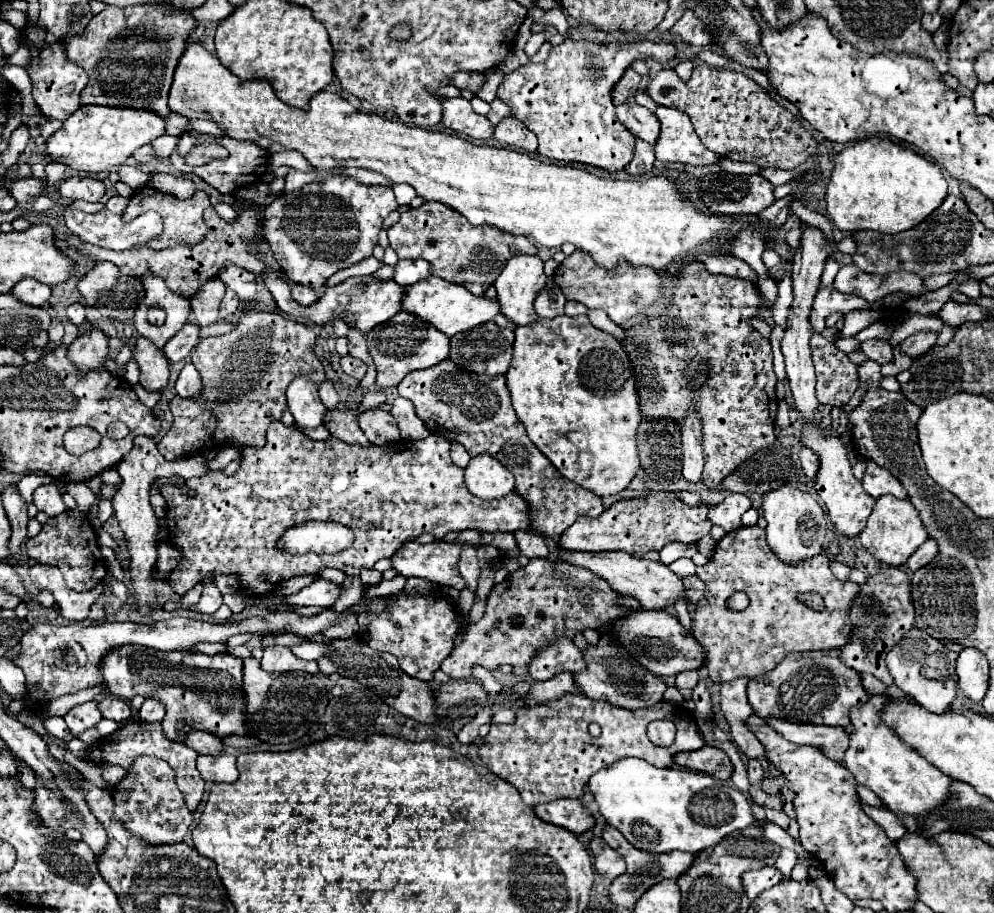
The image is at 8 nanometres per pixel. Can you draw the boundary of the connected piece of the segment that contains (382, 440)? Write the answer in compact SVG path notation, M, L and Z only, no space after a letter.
M380 408L362 410L358 414L358 424L362 432L366 434L366 438L376 446L384 446L384 444L400 440L396 420L392 418L390 412L384 412Z

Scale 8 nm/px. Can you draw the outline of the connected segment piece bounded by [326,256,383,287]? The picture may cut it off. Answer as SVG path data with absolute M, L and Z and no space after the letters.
M371 256L351 267L338 271L327 280L326 285L328 287L332 287L336 284L339 284L340 282L343 282L348 277L371 275L382 265L382 261L377 260L375 257Z

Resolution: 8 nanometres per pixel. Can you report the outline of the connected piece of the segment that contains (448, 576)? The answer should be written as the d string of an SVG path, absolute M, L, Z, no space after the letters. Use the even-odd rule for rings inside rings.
M466 530L460 534L460 538L456 542L440 542L440 540L434 540L430 544L408 542L392 556L392 564L402 576L418 576L418 578L426 578L434 584L452 586L456 590L462 590L466 586L466 582L460 576L460 572L454 568L454 566L458 566L458 558L460 558L460 552L456 552L456 548L460 548L460 542L472 542L474 546L480 546L480 532L478 530Z

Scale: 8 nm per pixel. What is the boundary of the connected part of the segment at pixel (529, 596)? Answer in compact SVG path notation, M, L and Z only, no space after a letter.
M530 558L528 566L520 566L518 572L514 570L504 582L496 584L490 590L482 620L478 620L474 626L470 626L466 630L462 644L442 662L440 670L452 678L456 678L456 676L468 678L472 666L480 664L480 660L482 660L482 666L488 670L494 670L502 664L530 666L530 662L538 656L538 652L542 652L550 644L558 642L562 636L568 640L574 640L576 634L582 634L586 628L600 630L606 622L620 618L626 612L626 608L618 606L618 596L620 594L616 590L612 590L604 578L596 576L588 568L572 566L564 560Z

